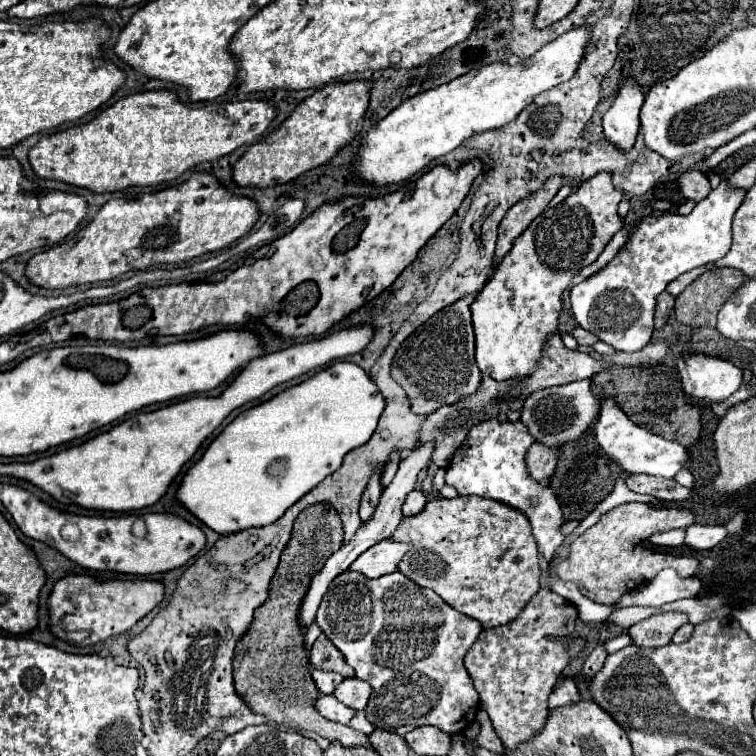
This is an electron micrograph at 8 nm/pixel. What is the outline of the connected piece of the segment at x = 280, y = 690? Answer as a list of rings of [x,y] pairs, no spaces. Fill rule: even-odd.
[[[329,502],[313,504],[305,508],[293,526],[289,546],[283,550],[277,574],[273,578],[269,600],[257,608],[253,626],[245,640],[237,646],[235,656],[235,686],[237,694],[249,702],[249,708],[295,730],[309,730],[325,736],[327,740],[339,740],[343,746],[369,746],[365,734],[331,722],[317,714],[313,702],[317,698],[317,686],[309,672],[309,656],[303,646],[303,630],[299,630],[297,610],[301,598],[309,588],[311,578],[321,570],[325,560],[337,552],[343,544],[343,524],[337,510]]]

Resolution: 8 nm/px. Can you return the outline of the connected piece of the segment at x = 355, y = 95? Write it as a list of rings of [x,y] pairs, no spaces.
[[[333,82],[305,98],[283,122],[287,134],[275,142],[257,142],[235,162],[233,182],[241,188],[269,188],[295,180],[307,170],[331,160],[339,148],[355,138],[351,122],[363,122],[369,90],[361,82]]]

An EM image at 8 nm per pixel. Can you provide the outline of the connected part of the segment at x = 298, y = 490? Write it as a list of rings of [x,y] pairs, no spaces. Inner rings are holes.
[[[335,362],[309,380],[273,396],[271,400],[243,410],[233,422],[225,426],[225,430],[207,446],[203,456],[185,472],[175,498],[217,534],[233,534],[247,528],[263,528],[267,524],[273,524],[301,496],[305,496],[321,480],[333,474],[341,466],[341,460],[349,450],[363,446],[371,438],[383,408],[385,398],[381,390],[361,366],[353,362]],[[273,460],[283,460],[285,472],[281,476],[267,474],[267,466]]]

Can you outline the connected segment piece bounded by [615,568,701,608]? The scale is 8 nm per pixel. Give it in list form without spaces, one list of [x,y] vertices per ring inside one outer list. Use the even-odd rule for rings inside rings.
[[[673,568],[661,570],[651,582],[631,590],[615,602],[615,608],[625,606],[663,606],[681,598],[696,597],[701,589],[701,581],[697,576],[683,578]]]

